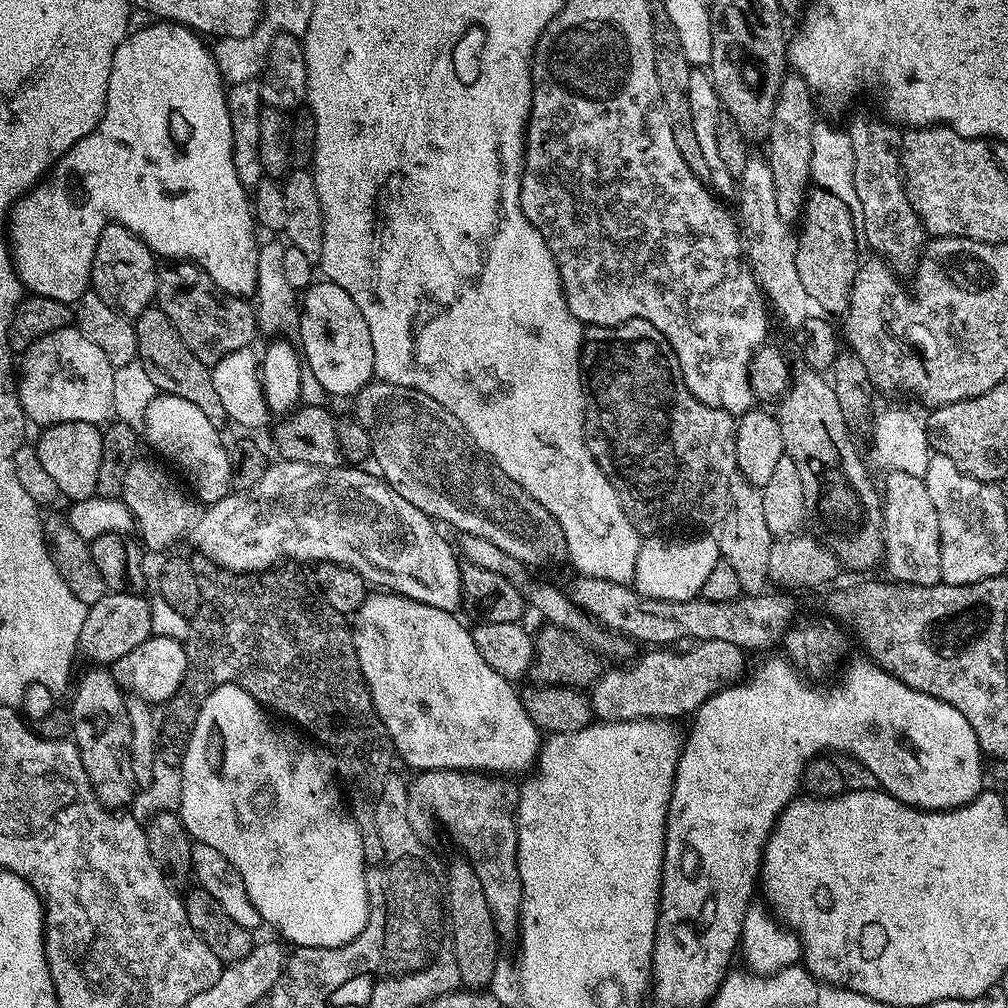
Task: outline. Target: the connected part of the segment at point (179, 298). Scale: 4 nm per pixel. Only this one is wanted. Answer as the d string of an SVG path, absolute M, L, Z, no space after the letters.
M191 260L164 262L156 269L155 303L174 322L174 330L182 334L182 342L209 366L226 354L242 350L258 336L255 307L247 299L224 292Z

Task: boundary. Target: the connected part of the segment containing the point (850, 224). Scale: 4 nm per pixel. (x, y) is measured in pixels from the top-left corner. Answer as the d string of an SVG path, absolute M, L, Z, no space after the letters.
M813 187L807 193L802 213L804 229L796 236L796 262L798 278L806 289L809 301L816 304L821 313L847 313L850 294L858 267L856 260L856 240L858 244L858 224L853 220L846 202L826 190Z

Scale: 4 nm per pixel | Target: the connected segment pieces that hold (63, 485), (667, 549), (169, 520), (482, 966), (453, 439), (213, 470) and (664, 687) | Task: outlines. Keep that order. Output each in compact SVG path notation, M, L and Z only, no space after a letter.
M62 422L47 425L41 432L44 433L34 440L38 462L42 462L54 486L58 486L60 496L75 502L96 495L98 465L102 462L101 429L90 422Z
M656 534L645 539L640 545L632 580L637 592L659 600L694 600L700 596L702 582L710 570L721 563L719 543L708 536L696 536L693 540L667 540L667 535Z
M138 458L128 467L120 496L125 506L132 511L134 528L137 533L140 531L139 539L143 547L145 549L168 548L191 533L192 525L195 524L198 515L198 504L185 489L185 493L180 489L181 481L179 479L176 481L163 468L165 467L163 463L152 460Z
M457 858L446 868L446 911L450 921L452 945L456 947L461 985L468 990L487 989L492 983L492 976L496 973L497 963L501 959L499 944L501 941L498 939L486 890L482 890L478 874L474 874L472 865L463 858Z
M373 382L356 393L354 403L355 418L362 422L362 426L366 426L372 439L371 459L376 460L380 467L379 475L391 488L398 490L398 494L402 494L402 498L406 498L410 506L418 506L418 510L432 517L433 521L445 520L446 523L453 524L457 533L494 542L498 550L510 554L533 569L565 559L564 531L556 525L552 515L512 480L507 480L499 468L472 443L462 422L458 422L458 418L454 418L450 410L434 402L434 398L397 384Z
M157 394L146 406L145 424L142 431L143 439L144 436L148 439L148 444L157 452L157 454L155 453L157 457L165 456L165 458L160 458L165 461L173 460L184 471L185 477L183 476L183 479L185 481L188 479L192 483L191 495L204 506L218 502L222 497L228 495L232 483L230 452L226 444L224 448L223 442L220 441L220 435L222 435L221 429L216 428L214 422L210 422L210 418L206 418L206 414L202 414L202 410L198 410L198 406L186 402L186 398Z
M701 640L685 648L685 652L648 650L641 660L633 659L629 668L607 669L590 688L593 717L600 722L691 717L722 686L735 684L745 675L746 652L734 642Z

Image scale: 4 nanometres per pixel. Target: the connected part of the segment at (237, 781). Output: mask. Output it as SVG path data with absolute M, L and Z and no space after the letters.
M238 682L220 684L217 688L211 689L201 703L201 710L189 734L188 748L185 750L179 770L182 778L182 794L178 805L180 820L195 843L218 850L218 854L222 854L222 858L226 858L226 862L230 862L230 866L234 866L234 870L242 874L242 882L246 882L246 894L250 894L250 902L254 902L254 910L258 910L265 925L269 924L274 931L281 932L285 936L283 939L296 948L337 948L362 934L368 921L368 891L364 877L366 861L362 834L345 807L340 787L332 776L331 761L315 742L283 723L271 721L264 705L259 704Z

